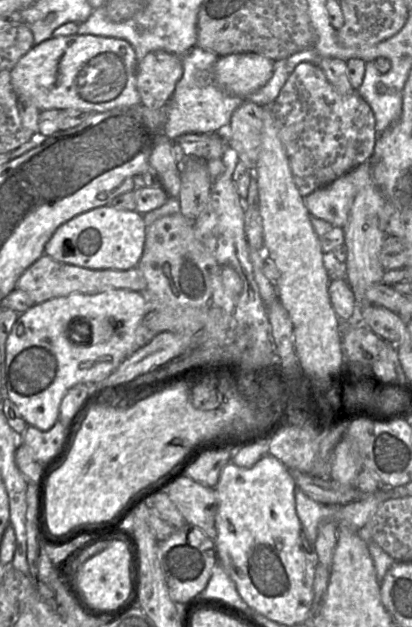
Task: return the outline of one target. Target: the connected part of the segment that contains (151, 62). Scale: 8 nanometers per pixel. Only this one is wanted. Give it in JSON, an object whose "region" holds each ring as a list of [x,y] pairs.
{"region":[[[152,51],[138,63],[136,60],[136,87],[140,104],[150,109],[165,108],[182,73],[180,59],[166,51]]]}

